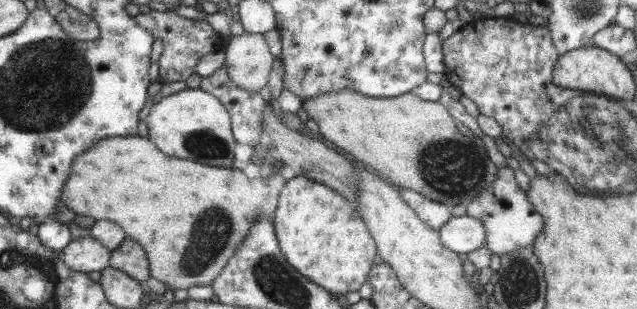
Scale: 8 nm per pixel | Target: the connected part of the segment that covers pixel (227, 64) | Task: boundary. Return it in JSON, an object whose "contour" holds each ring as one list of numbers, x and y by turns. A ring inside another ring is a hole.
{"contour":[[244,31,232,35,222,51,225,56,223,66,232,84,252,93,266,86,274,58,261,34]]}

